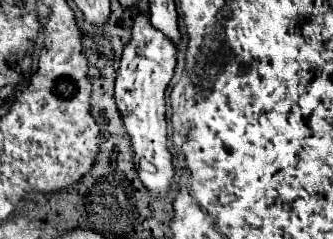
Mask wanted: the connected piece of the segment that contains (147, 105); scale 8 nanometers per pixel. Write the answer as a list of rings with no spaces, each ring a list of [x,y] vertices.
[[[137,16],[133,22],[131,42],[125,46],[121,66],[115,80],[115,102],[131,138],[135,154],[135,170],[151,196],[163,196],[171,190],[175,178],[173,156],[167,148],[167,122],[165,122],[165,90],[173,78],[175,46],[159,30],[149,24],[147,16]]]

